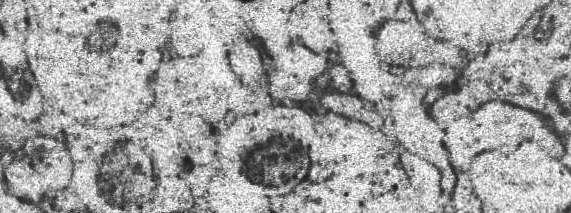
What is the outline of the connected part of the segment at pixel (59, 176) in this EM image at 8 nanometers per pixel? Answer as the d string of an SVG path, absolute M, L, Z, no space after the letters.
M34 135L24 143L24 153L38 167L50 187L62 191L70 183L72 157L64 141Z

